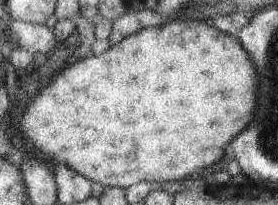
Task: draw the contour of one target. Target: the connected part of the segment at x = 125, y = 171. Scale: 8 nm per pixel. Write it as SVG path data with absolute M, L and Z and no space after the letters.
M180 16L169 18L160 26L146 27L138 32L133 32L114 44L108 50L98 55L89 55L76 62L66 64L52 78L44 84L36 94L28 99L24 112L20 114L16 130L24 140L32 144L33 154L44 154L55 164L66 164L70 170L80 176L84 176L90 182L98 182L102 187L120 187L122 189L132 186L137 182L146 181L156 187L160 182L168 180L184 180L194 172L202 171L204 168L217 162L222 156L227 155L226 146L232 142L234 136L238 136L252 120L254 104L256 104L256 84L260 78L256 78L254 64L248 58L248 54L242 50L236 39L232 39L216 28L208 26L202 19L183 18Z

